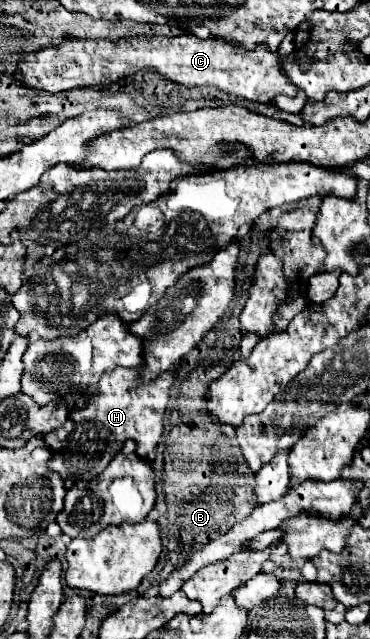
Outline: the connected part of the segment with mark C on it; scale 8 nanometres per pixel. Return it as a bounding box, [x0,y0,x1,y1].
[16,36,296,102]

